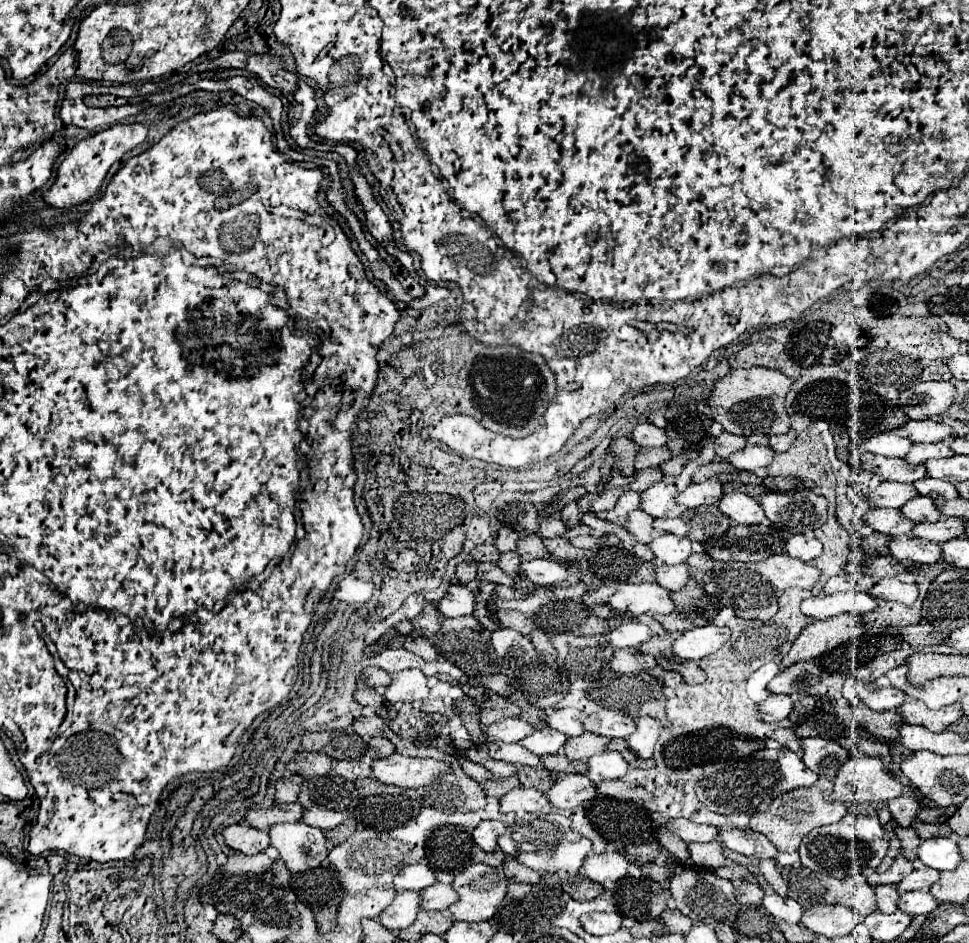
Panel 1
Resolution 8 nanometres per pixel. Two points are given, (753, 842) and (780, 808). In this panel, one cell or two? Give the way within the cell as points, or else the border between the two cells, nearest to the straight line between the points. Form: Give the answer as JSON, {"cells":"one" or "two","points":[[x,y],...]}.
{"cells":"two","points":[[750,829],[756,831],[757,833],[765,835],[765,837],[769,839],[769,841],[776,847],[776,850],[778,852]]}

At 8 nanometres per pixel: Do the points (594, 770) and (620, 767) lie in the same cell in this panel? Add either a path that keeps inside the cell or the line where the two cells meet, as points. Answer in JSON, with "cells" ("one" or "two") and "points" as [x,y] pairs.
{"cells":"one","points":[[607,768]]}

